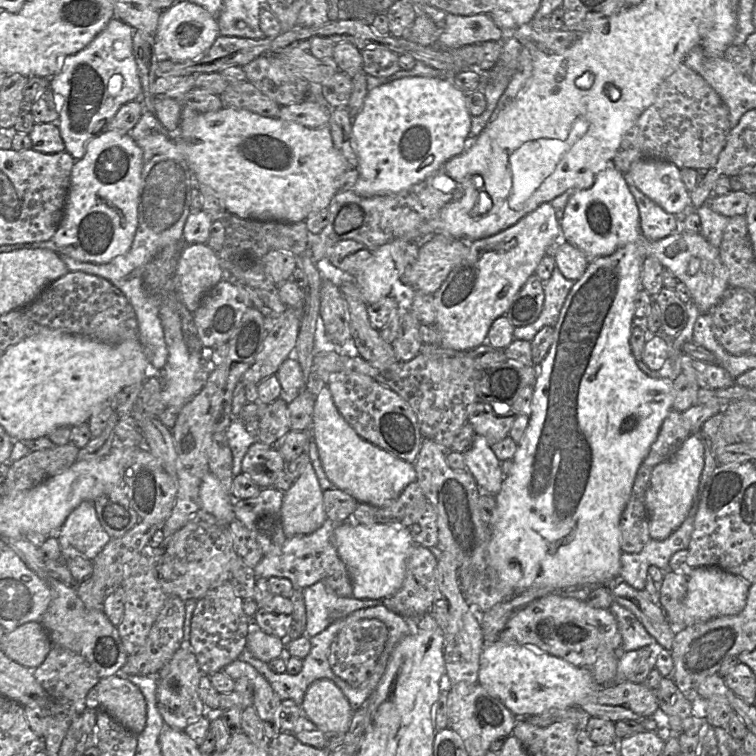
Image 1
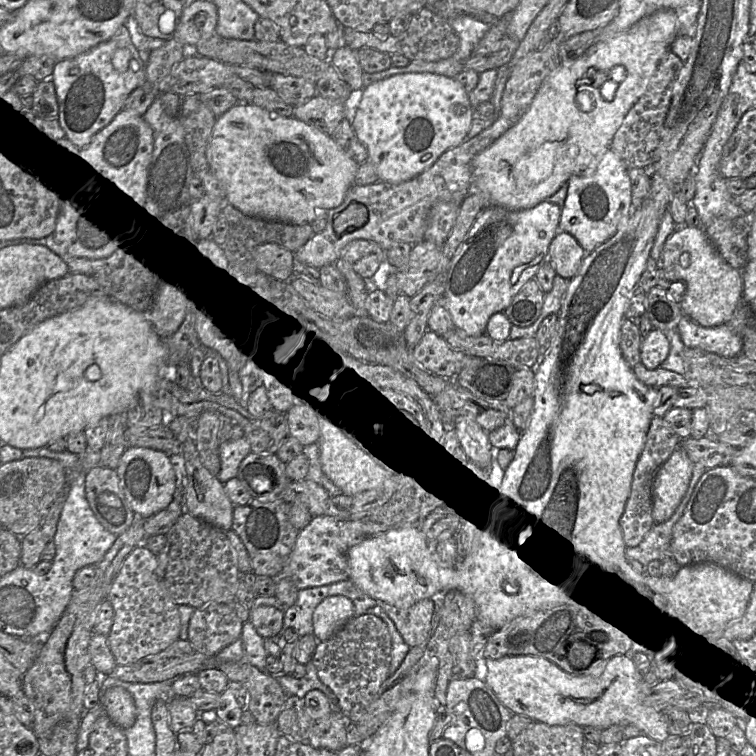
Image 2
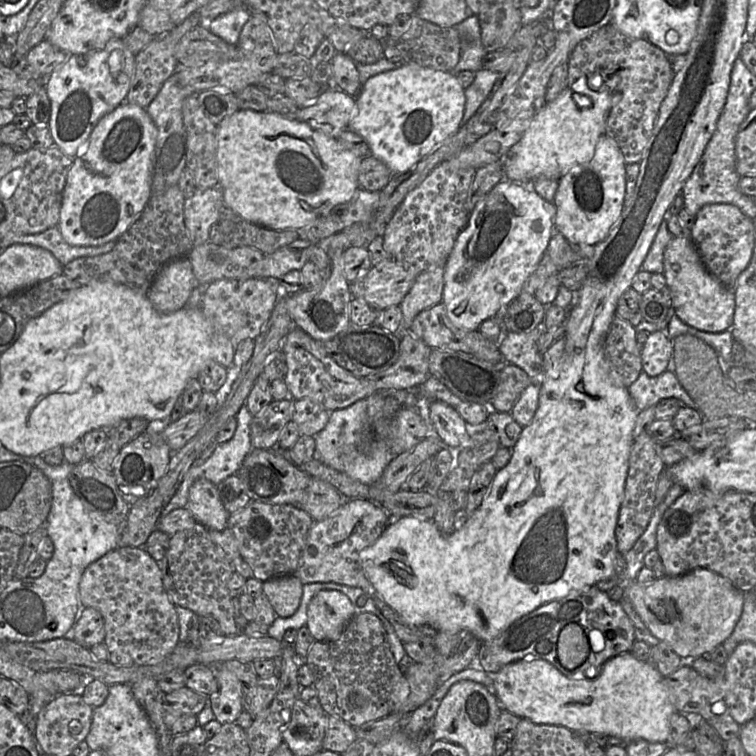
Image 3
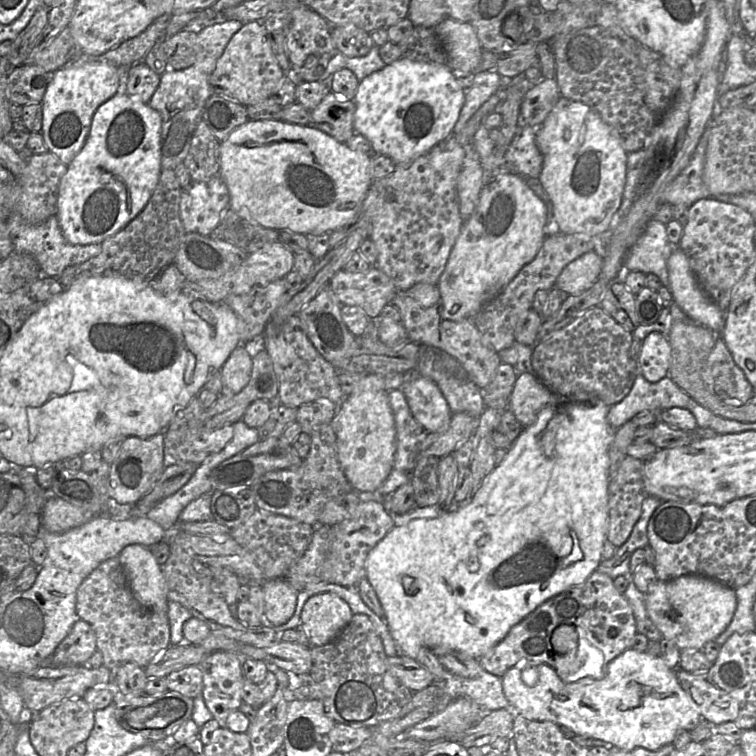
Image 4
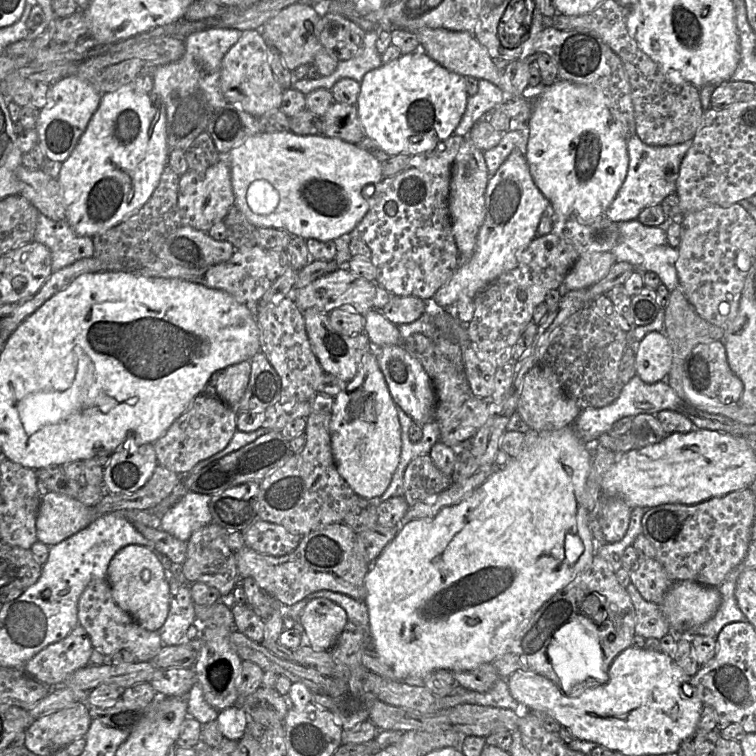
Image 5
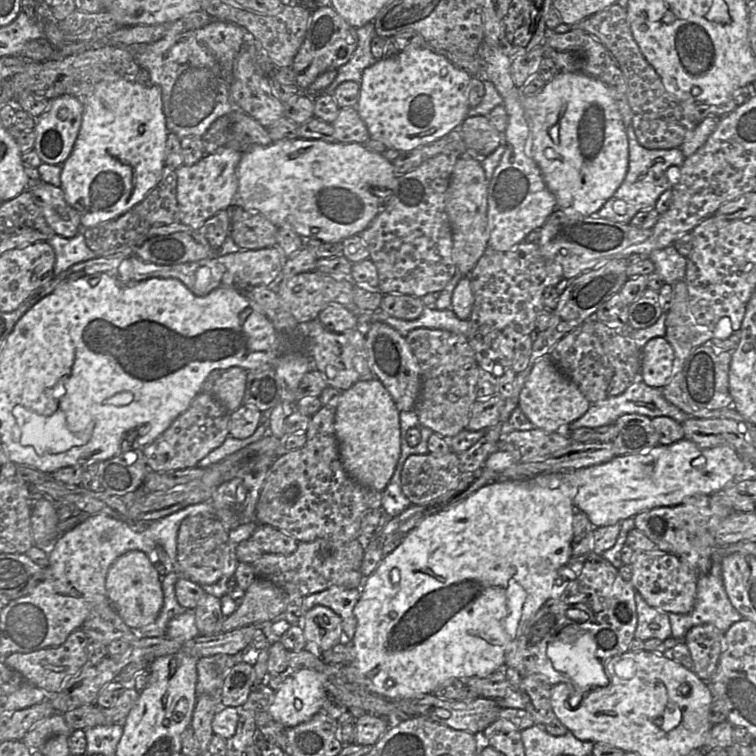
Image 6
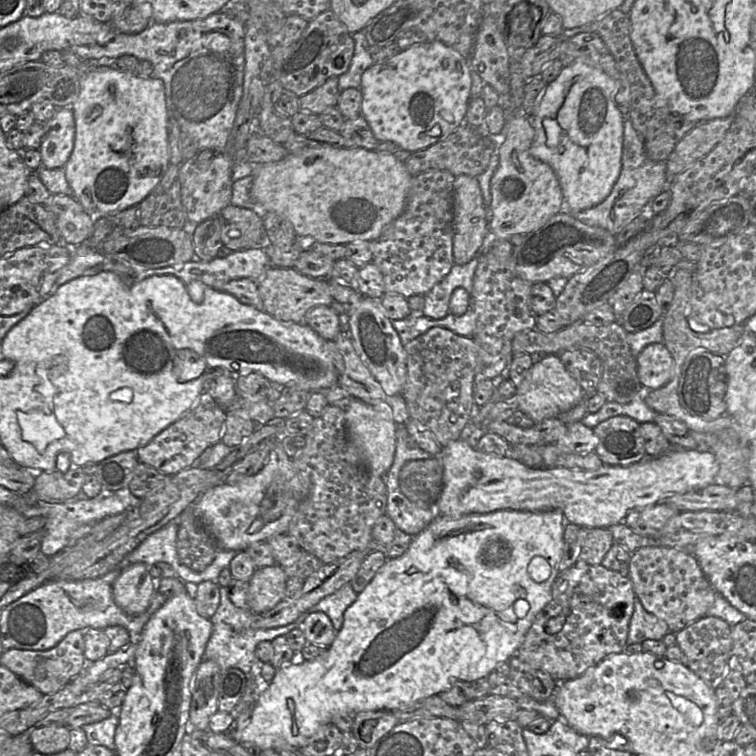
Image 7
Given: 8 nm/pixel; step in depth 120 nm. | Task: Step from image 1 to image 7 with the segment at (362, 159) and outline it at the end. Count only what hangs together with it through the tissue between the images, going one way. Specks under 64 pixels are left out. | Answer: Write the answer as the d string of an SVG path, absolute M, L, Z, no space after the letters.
M440 41L413 44L397 55L385 58L366 69L361 78L361 115L379 141L392 141L410 153L428 148L445 139L465 121L471 100L470 62L459 52Z

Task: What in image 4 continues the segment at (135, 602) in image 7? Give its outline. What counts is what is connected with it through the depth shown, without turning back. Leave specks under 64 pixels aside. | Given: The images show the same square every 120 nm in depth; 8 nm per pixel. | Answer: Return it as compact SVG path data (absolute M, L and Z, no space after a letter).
M139 544L128 545L117 557L136 600L155 613L168 614L165 578L149 548Z

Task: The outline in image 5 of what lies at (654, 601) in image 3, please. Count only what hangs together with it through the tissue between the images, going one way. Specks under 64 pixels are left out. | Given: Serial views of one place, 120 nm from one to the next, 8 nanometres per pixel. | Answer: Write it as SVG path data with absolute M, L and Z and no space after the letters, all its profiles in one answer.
M682 580L671 585L660 608L670 628L679 635L708 622L720 604L721 595L717 587Z

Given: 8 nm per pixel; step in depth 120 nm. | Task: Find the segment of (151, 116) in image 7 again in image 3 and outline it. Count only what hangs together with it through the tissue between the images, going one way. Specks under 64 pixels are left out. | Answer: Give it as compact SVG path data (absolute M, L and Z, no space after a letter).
M127 102L104 115L67 173L57 227L70 246L98 247L116 241L140 217L150 196L157 127L145 108Z

